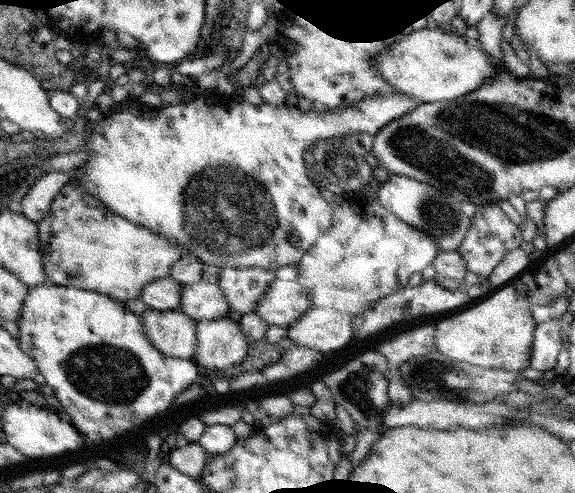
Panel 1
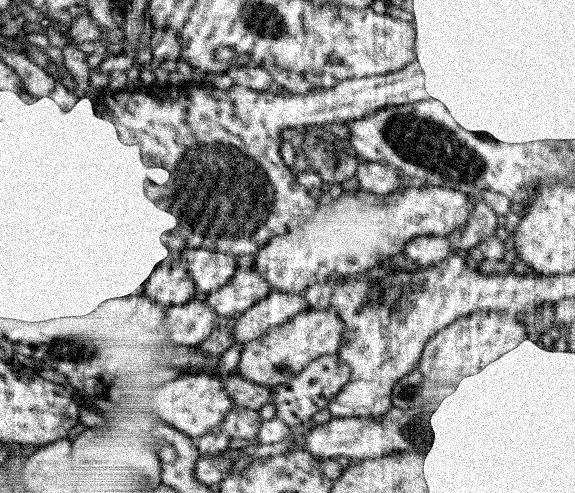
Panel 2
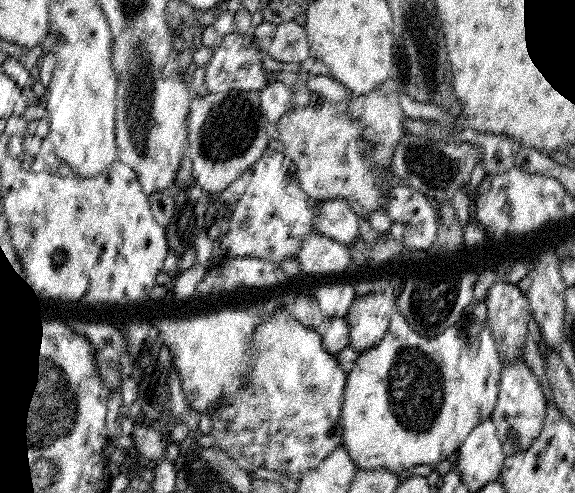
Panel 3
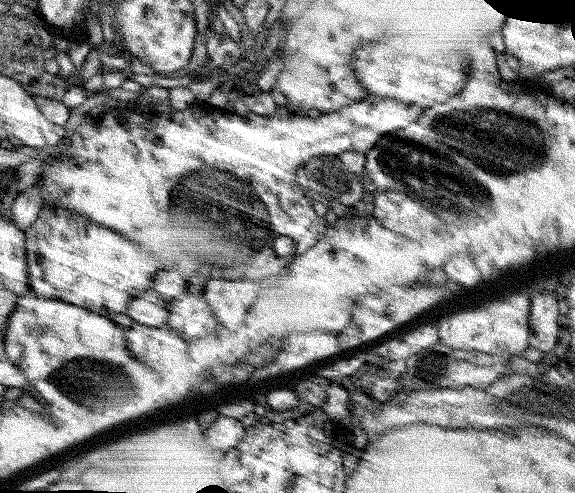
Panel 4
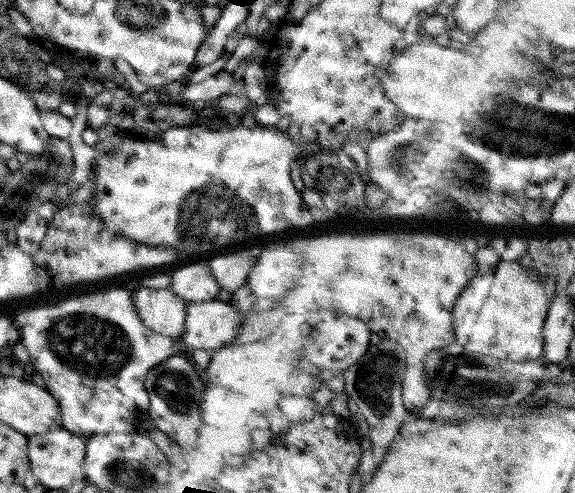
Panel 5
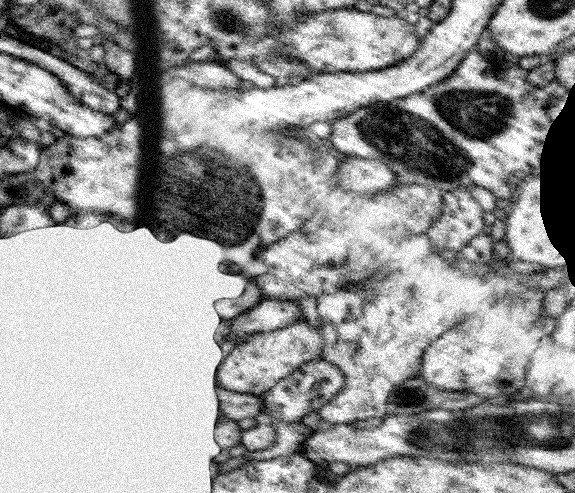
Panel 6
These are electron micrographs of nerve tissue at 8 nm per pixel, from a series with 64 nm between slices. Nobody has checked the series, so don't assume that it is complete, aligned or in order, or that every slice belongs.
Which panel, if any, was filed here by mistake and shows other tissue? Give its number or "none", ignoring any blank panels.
none

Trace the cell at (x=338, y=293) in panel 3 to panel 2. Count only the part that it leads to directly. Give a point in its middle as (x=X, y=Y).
(x=170, y=286)

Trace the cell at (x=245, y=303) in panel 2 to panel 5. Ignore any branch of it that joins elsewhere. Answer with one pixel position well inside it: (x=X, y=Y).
(x=277, y=270)

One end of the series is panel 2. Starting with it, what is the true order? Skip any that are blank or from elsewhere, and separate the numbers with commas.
2, 6, 4, 1, 5, 3

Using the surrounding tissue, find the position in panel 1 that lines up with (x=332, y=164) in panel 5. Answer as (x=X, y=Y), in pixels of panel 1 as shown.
(x=342, y=148)

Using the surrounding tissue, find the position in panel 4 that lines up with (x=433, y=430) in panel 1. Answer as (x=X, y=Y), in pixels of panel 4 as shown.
(x=444, y=425)

